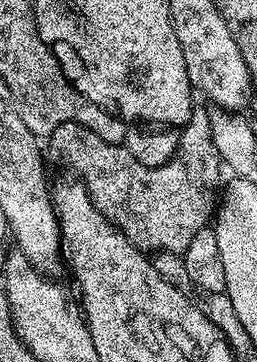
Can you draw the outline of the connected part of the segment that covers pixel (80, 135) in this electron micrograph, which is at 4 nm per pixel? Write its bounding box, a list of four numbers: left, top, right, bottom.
[45,111,221,254]

